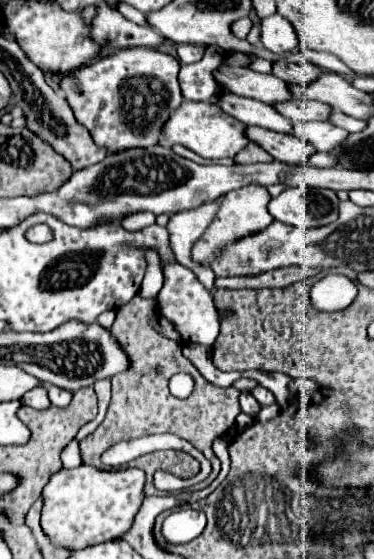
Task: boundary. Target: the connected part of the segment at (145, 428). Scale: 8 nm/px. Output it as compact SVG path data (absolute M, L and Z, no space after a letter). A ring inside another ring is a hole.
M139 294L131 302L117 308L117 318L111 326L111 332L129 354L131 368L129 372L111 378L113 396L107 408L107 416L99 424L99 428L83 440L81 458L89 466L103 468L99 458L105 452L105 448L109 448L111 444L119 440L133 440L155 432L177 434L187 442L191 442L205 456L211 456L213 440L223 436L235 424L235 416L241 412L237 400L239 398L237 388L219 388L207 382L199 374L199 370L181 354L181 346L177 342L161 336L151 328L149 312L153 310L155 310L155 300L145 300ZM177 372L187 372L195 380L195 390L185 400L171 396L167 388L169 378Z

